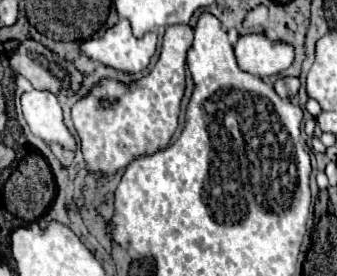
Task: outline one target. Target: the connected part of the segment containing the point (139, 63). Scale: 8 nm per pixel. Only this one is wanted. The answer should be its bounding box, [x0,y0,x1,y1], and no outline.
[80,19,156,73]

